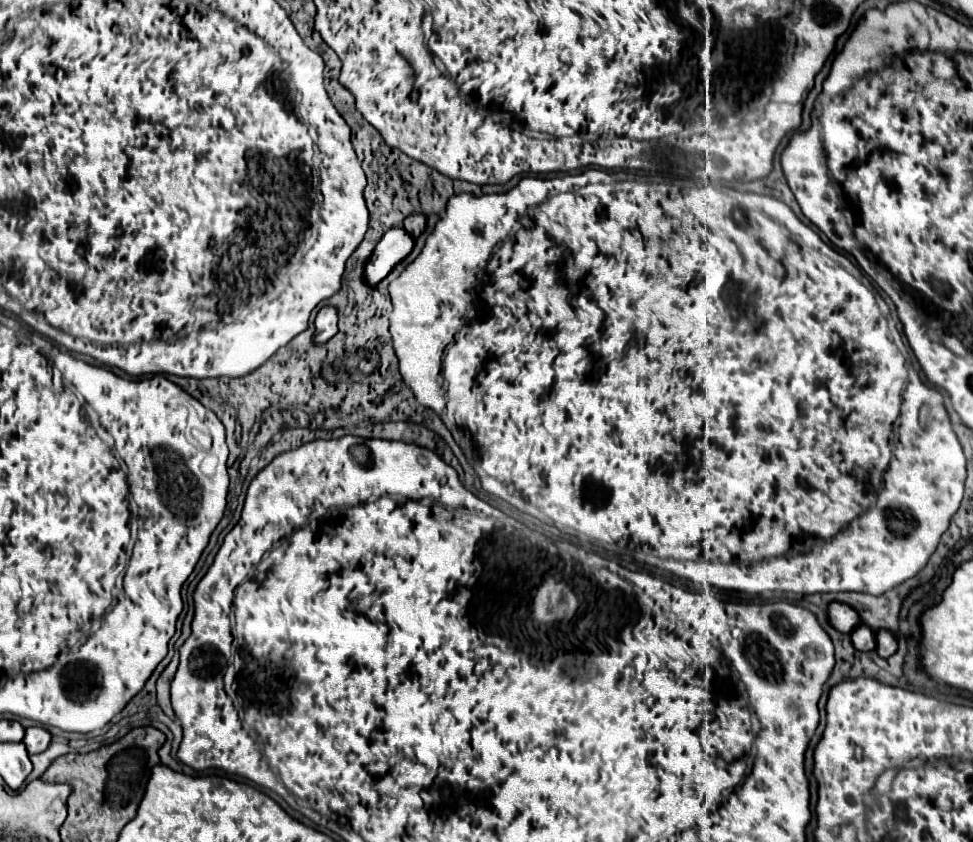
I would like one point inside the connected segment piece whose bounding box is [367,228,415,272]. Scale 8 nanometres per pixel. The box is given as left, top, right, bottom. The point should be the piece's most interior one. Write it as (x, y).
(396, 244)

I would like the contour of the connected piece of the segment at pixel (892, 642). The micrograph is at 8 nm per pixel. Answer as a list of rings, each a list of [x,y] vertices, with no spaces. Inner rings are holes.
[[[879,630],[877,632],[877,654],[881,658],[889,658],[897,652],[897,636],[889,630]]]

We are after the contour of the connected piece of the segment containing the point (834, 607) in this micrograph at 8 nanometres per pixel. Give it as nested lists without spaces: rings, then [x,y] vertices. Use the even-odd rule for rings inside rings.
[[[829,604],[829,622],[839,630],[839,632],[853,632],[853,628],[857,628],[861,624],[861,618],[857,614],[857,610],[853,610],[847,604]]]

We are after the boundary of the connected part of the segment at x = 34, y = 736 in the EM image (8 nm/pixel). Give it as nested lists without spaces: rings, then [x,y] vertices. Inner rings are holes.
[[[33,726],[33,728],[25,730],[25,740],[23,742],[25,742],[29,754],[39,754],[39,752],[49,748],[51,734],[43,726]]]

